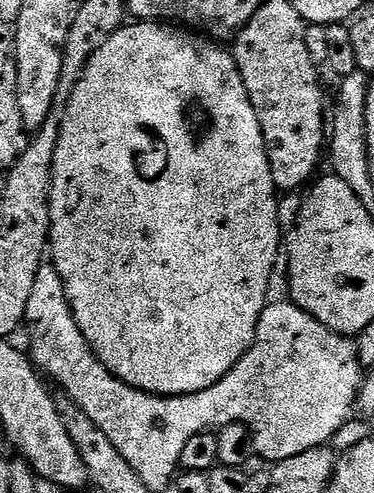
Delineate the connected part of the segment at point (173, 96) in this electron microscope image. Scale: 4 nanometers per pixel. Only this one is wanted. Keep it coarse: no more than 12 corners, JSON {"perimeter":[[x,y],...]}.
{"perimeter":[[138,17],[62,120],[48,251],[102,363],[244,349],[278,195],[221,42]]}

